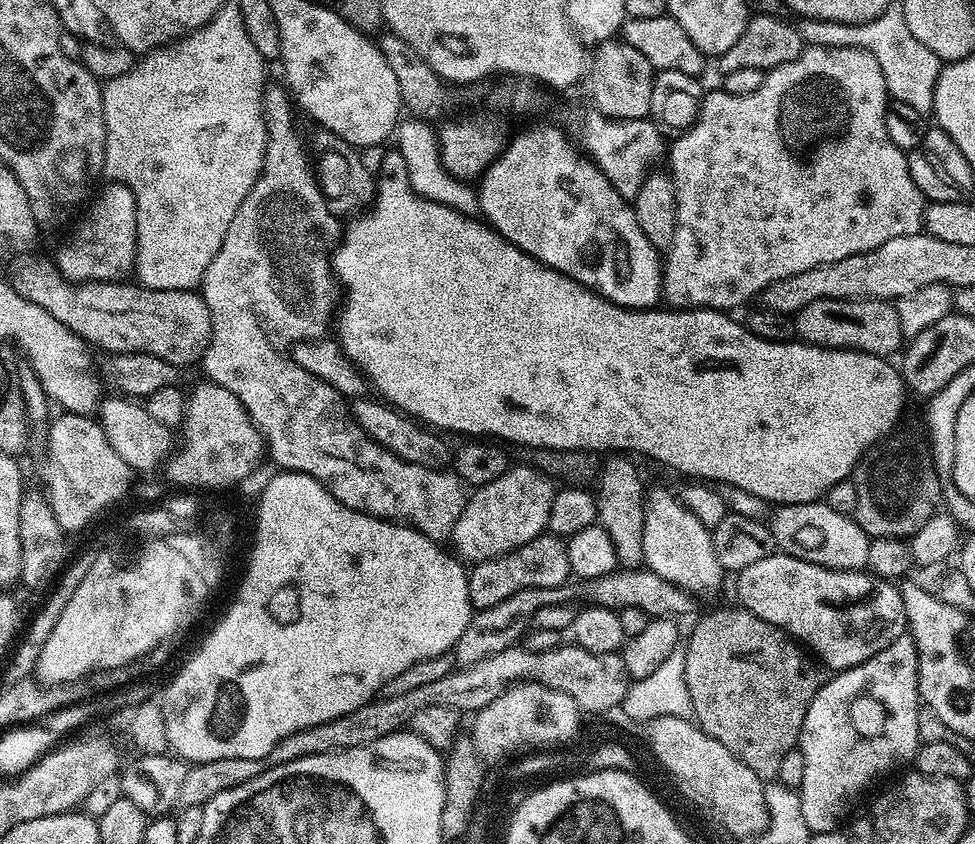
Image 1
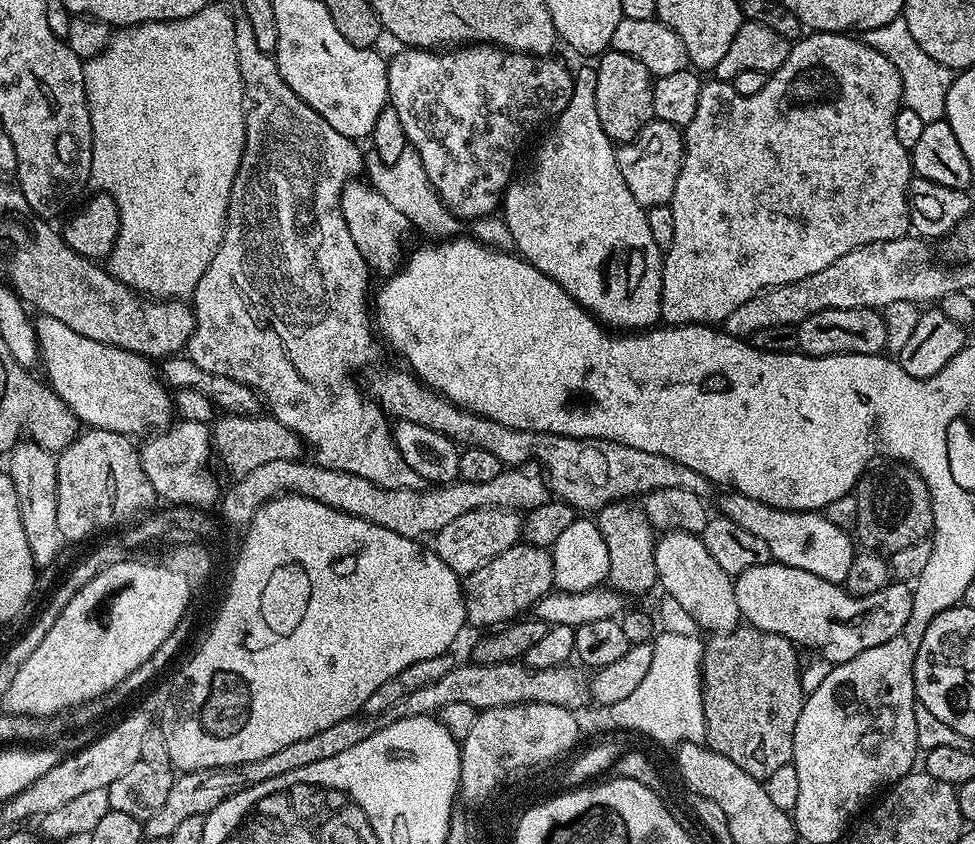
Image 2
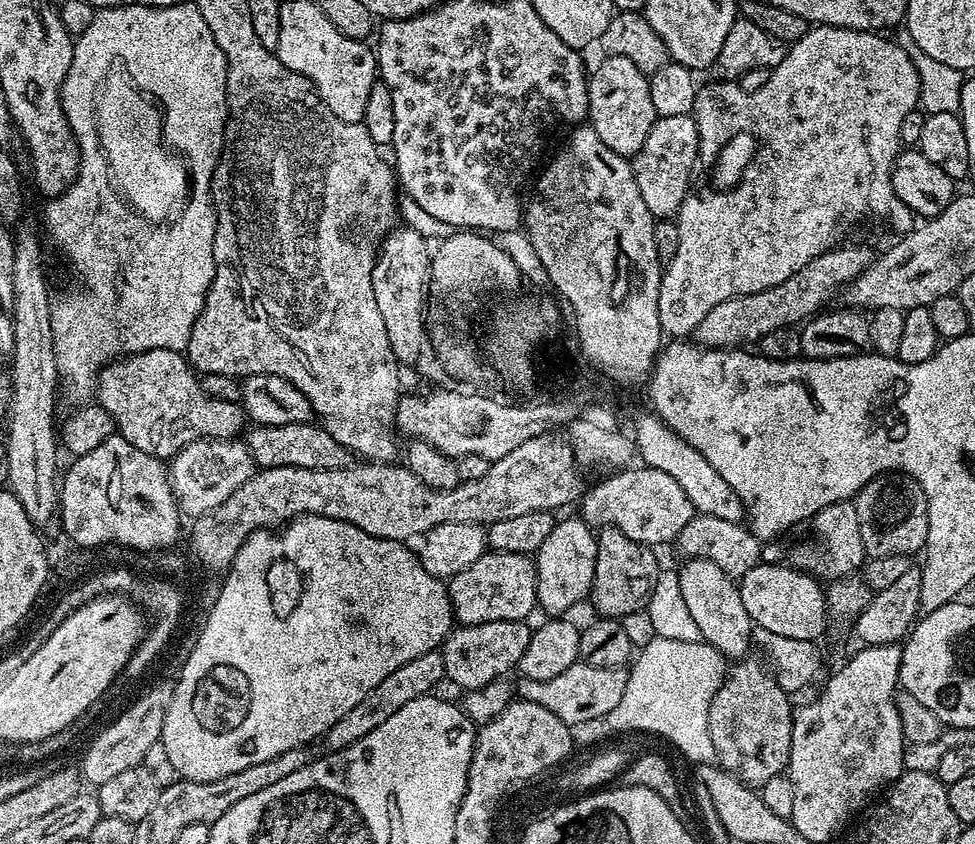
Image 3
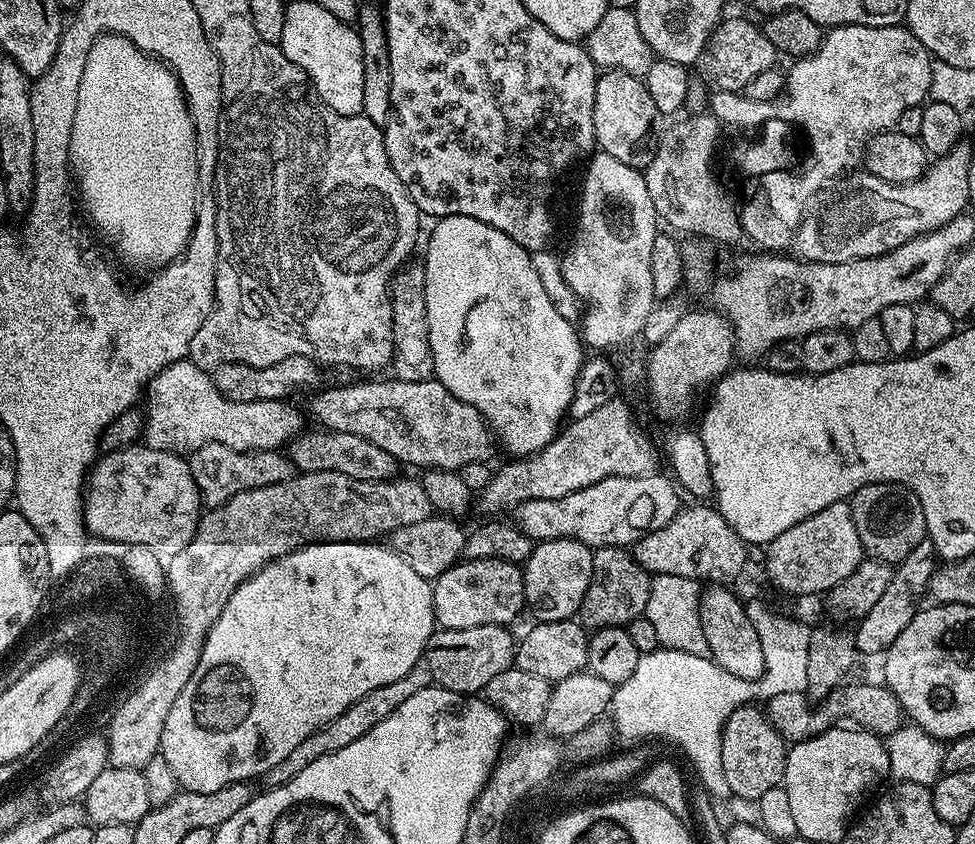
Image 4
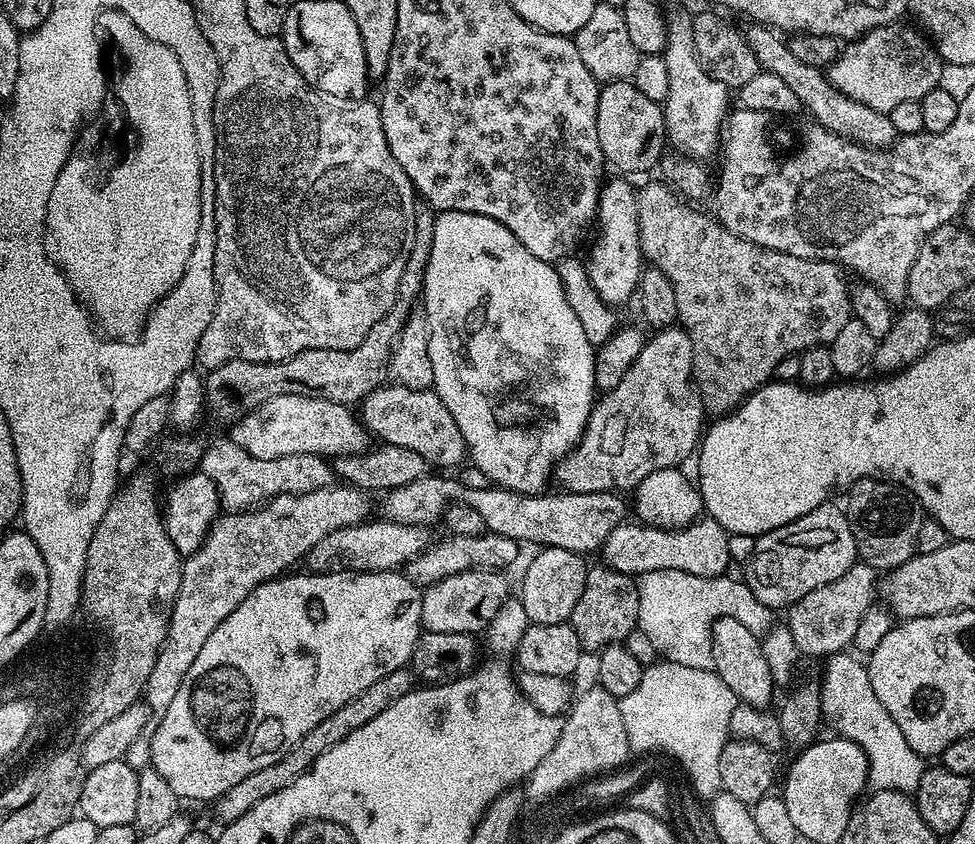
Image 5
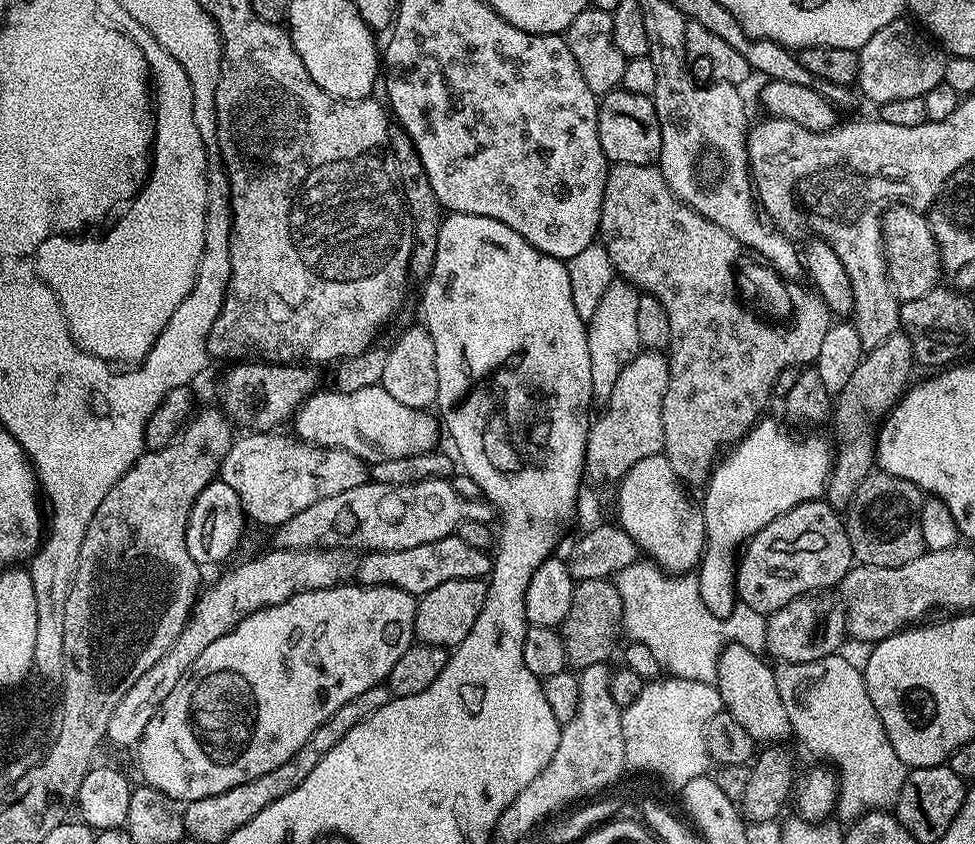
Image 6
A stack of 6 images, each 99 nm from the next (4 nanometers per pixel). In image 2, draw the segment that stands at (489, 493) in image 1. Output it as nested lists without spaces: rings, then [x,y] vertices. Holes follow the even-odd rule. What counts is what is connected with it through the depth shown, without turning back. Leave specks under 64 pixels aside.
[[[479,508],[470,510],[442,526],[431,537],[430,547],[432,551],[454,570],[457,576],[463,578],[470,575],[478,566],[486,566],[490,558],[502,554],[502,550],[510,550],[522,536],[522,516],[519,511],[510,508]]]

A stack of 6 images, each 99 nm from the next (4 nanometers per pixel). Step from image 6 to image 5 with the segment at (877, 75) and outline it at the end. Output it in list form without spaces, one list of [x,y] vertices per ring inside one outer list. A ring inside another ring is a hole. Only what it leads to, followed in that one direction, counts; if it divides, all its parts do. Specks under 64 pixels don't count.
[[[904,22],[878,26],[864,36],[845,43],[841,47],[840,56],[826,70],[828,81],[839,92],[852,98],[854,102],[862,102],[870,106],[870,110],[879,112],[887,113],[894,110],[894,106],[900,105],[901,102],[920,101],[923,96],[930,94],[930,90],[938,87],[945,63],[941,60],[935,47],[915,27],[912,28],[907,28]]]

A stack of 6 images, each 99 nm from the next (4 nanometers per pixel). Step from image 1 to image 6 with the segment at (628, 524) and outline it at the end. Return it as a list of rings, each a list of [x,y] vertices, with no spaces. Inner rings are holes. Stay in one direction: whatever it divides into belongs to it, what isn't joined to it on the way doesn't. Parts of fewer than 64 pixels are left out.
[[[581,580],[570,598],[570,614],[566,614],[562,625],[565,658],[573,669],[605,663],[616,648],[624,632],[622,594],[618,594],[615,583],[606,580]]]

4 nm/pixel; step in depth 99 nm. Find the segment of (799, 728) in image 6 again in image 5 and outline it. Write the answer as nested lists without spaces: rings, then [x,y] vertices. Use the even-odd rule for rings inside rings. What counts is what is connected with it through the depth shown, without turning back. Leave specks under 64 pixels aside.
[[[847,651],[836,652],[823,661],[824,677],[819,677],[821,710],[823,719],[832,723],[837,737],[854,742],[868,759],[868,784],[875,791],[915,793],[926,767],[925,757],[910,750],[910,742],[898,730],[898,722],[886,714],[886,706],[878,702],[874,686],[870,686],[870,674],[863,663],[848,656]]]

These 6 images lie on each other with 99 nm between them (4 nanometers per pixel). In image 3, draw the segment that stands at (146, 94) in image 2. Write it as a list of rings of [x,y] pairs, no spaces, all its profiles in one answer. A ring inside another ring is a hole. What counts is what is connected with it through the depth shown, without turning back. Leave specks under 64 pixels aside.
[[[122,2],[113,8],[97,10],[94,22],[90,22],[82,35],[75,37],[72,65],[60,87],[60,101],[68,125],[78,130],[80,169],[76,180],[61,196],[51,197],[47,201],[50,219],[76,220],[76,228],[68,224],[64,232],[57,234],[56,244],[76,267],[80,285],[65,296],[57,295],[52,305],[52,341],[56,347],[58,384],[72,396],[91,397],[96,381],[100,379],[100,371],[113,360],[136,356],[155,348],[184,352],[188,347],[190,330],[194,330],[194,322],[204,308],[206,294],[216,273],[216,211],[212,205],[212,175],[217,160],[224,152],[224,127],[228,125],[227,73],[226,54],[222,54],[218,42],[214,42],[214,34],[210,34],[206,18],[202,18],[192,2],[178,2],[174,6],[142,6],[138,2]],[[124,48],[136,48],[128,56],[127,79],[153,101],[159,104],[160,100],[165,145],[186,161],[190,195],[171,222],[153,222],[147,216],[141,216],[124,199],[114,183],[108,159],[104,157],[104,147],[98,138],[96,91],[105,83],[104,75],[108,67],[115,60],[123,58]]]

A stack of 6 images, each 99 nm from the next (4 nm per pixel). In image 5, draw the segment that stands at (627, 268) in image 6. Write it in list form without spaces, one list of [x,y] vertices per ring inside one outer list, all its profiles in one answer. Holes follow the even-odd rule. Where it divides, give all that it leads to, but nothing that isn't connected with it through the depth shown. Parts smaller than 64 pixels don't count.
[[[667,183],[648,184],[644,189],[636,192],[636,217],[638,218],[638,230],[640,231],[640,255],[651,267],[662,270],[666,278],[670,280],[670,286],[674,288],[674,299],[678,302],[678,314],[676,319],[679,327],[688,333],[690,346],[692,347],[692,375],[698,395],[704,401],[704,407],[712,414],[727,414],[739,406],[744,397],[756,392],[774,377],[774,366],[782,362],[782,358],[794,356],[805,352],[808,348],[818,348],[831,345],[834,338],[838,338],[838,333],[842,331],[842,326],[853,319],[852,297],[850,295],[849,281],[844,281],[845,273],[839,264],[817,258],[812,260],[808,256],[791,256],[782,254],[778,250],[763,248],[757,244],[746,242],[740,236],[734,235],[730,230],[721,226],[720,221],[711,215],[703,216],[700,212],[695,212],[688,203],[685,202]]]

